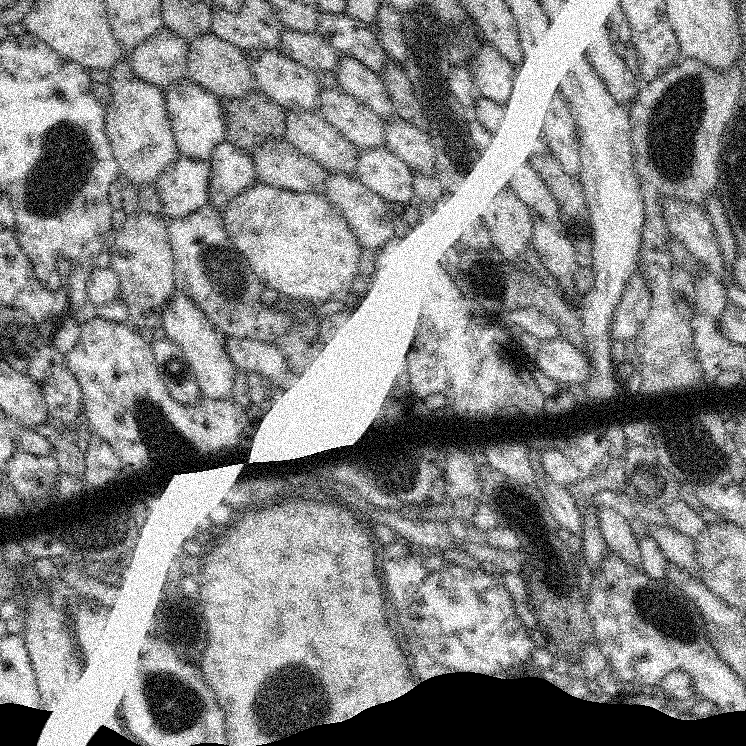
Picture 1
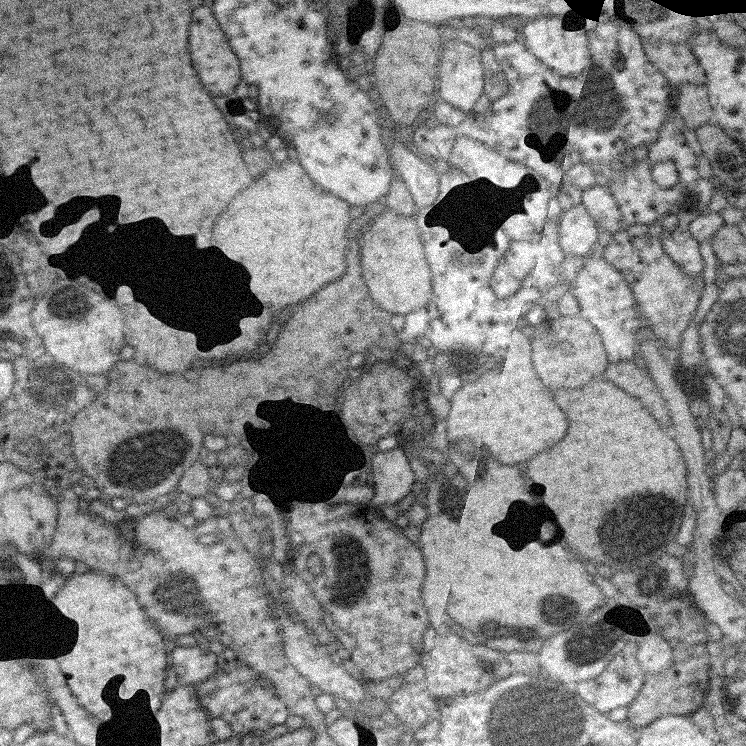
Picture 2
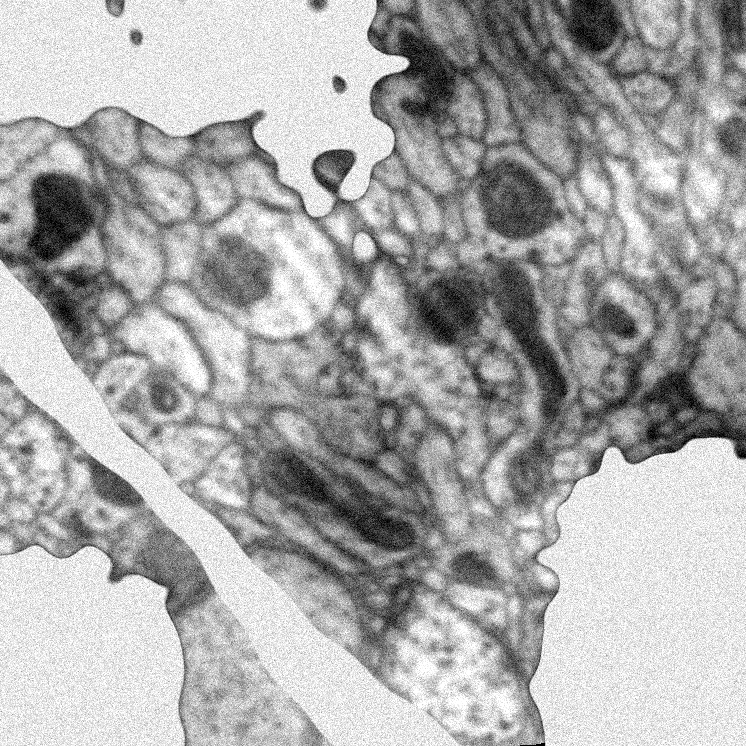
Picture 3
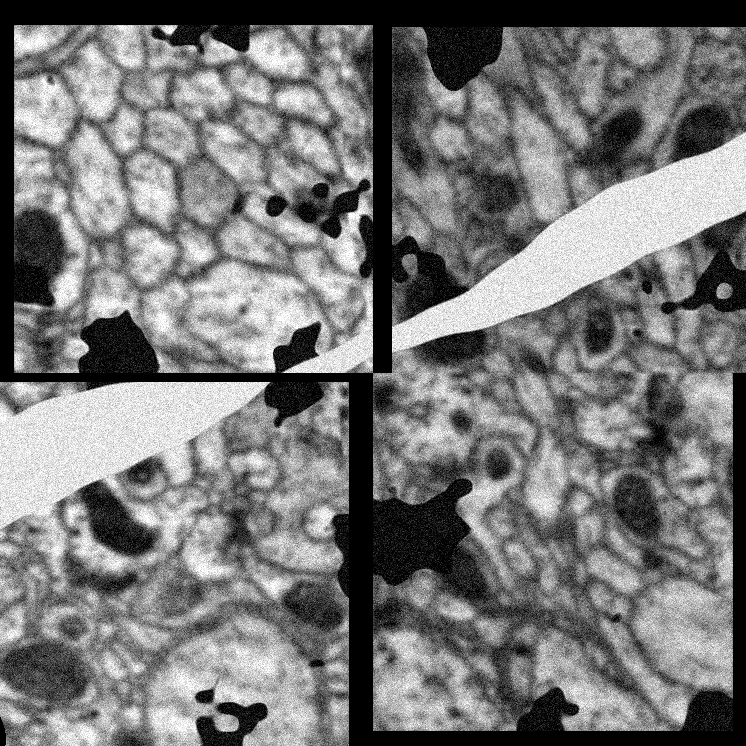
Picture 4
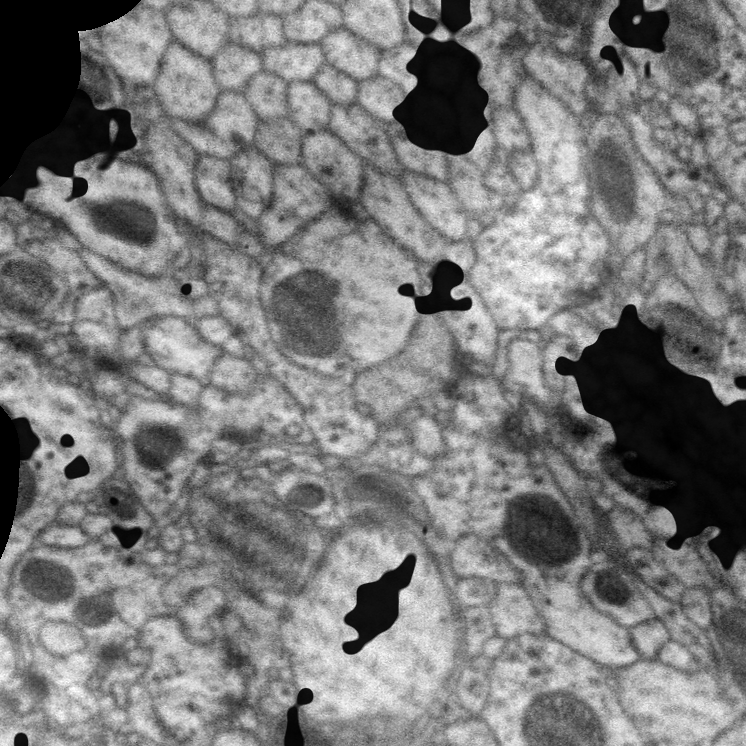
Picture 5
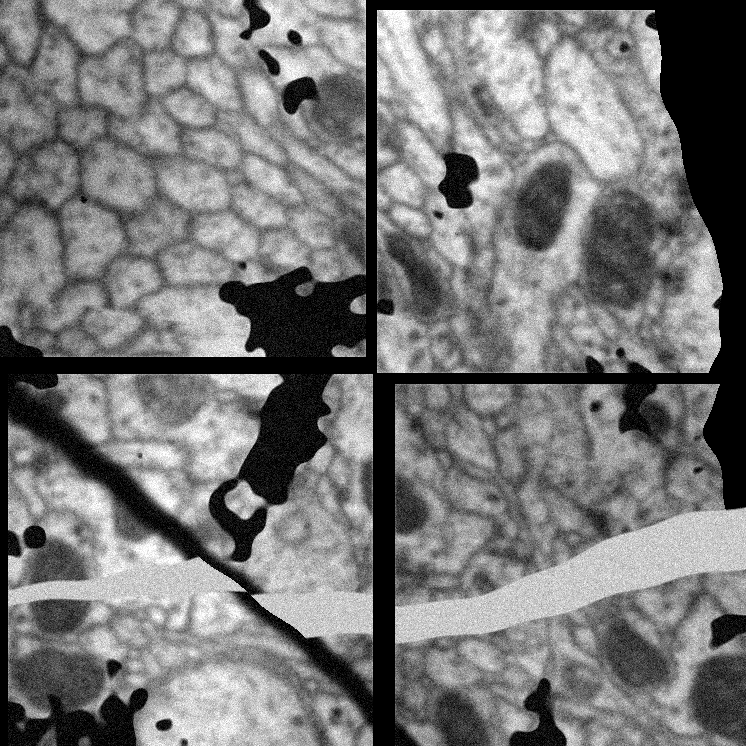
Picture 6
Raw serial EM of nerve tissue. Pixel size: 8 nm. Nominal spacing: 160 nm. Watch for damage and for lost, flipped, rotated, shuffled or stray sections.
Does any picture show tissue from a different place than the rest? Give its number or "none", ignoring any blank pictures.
2

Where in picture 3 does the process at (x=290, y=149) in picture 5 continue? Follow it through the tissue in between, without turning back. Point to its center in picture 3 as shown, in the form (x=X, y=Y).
(x=223, y=138)

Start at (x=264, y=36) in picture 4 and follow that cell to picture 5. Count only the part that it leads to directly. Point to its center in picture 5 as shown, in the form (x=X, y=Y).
(x=374, y=16)

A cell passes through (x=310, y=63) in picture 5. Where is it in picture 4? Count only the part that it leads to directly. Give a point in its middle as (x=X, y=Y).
(x=203, y=95)

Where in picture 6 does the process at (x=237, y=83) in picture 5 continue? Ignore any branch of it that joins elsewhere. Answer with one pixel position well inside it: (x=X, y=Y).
(x=50, y=172)

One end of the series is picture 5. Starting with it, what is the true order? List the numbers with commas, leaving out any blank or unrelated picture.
5, 3, 4, 1, 6

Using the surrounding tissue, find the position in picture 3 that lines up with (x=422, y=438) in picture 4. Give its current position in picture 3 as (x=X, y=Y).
(x=442, y=467)

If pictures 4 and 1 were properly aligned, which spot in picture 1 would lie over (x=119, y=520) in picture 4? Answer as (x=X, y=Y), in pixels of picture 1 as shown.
(x=156, y=414)

